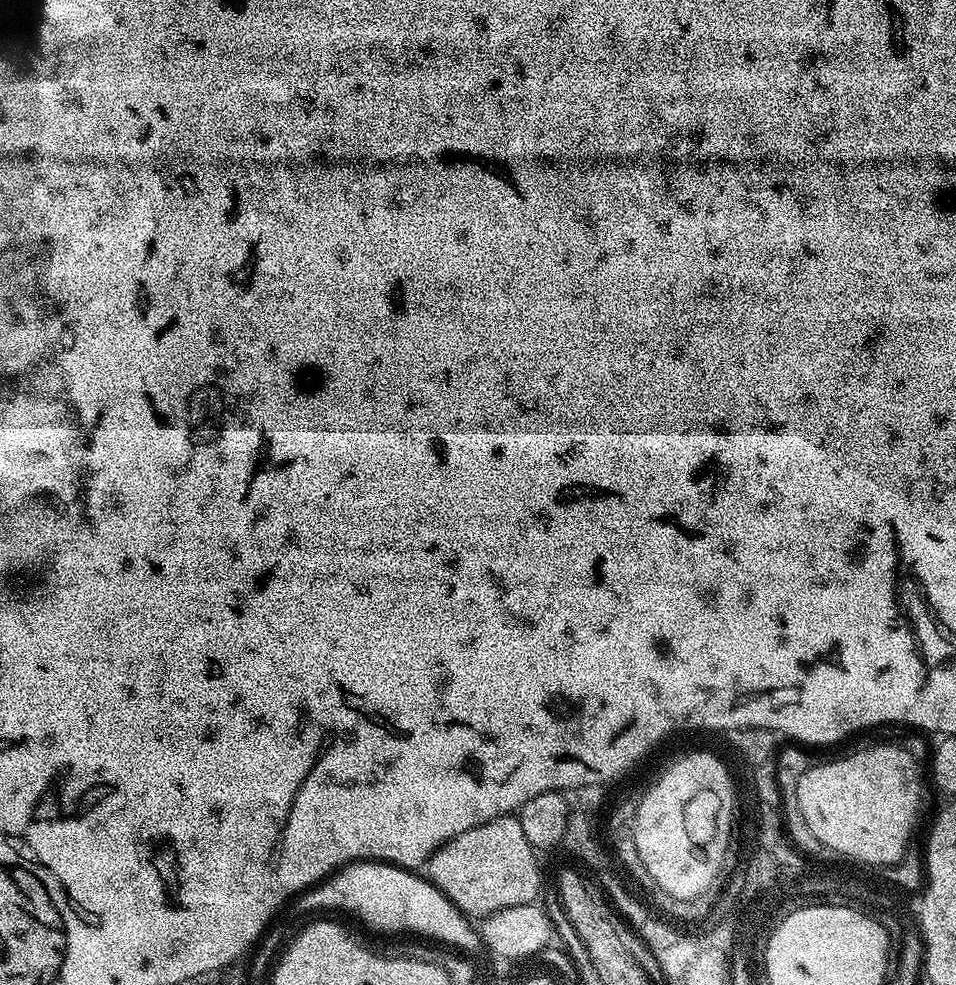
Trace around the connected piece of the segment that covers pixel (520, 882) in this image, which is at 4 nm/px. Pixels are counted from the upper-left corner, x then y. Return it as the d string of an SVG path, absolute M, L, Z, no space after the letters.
M515 815L499 816L484 824L474 826L474 830L466 830L466 834L458 834L450 842L443 844L429 858L426 865L426 876L441 894L468 918L493 916L498 910L506 910L510 906L522 906L533 903L540 892L540 868L536 865L537 849L522 834L522 826Z

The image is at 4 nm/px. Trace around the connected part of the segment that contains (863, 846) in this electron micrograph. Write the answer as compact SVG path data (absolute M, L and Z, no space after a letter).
M876 744L829 764L813 763L802 774L796 793L800 813L814 838L822 844L832 844L834 850L849 852L850 858L888 860L897 865L910 848L908 837L920 812L920 768L915 758L896 744Z

